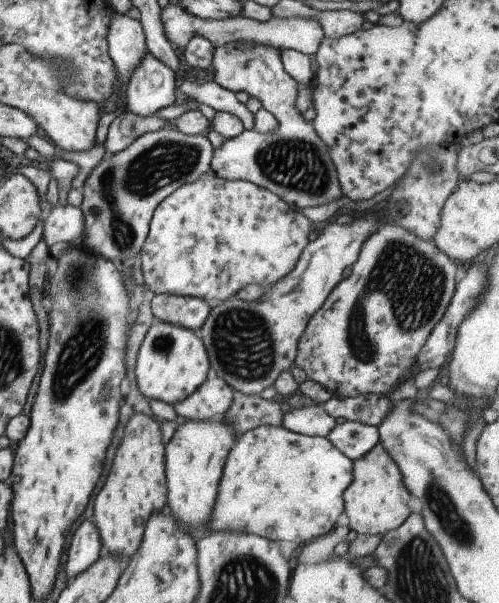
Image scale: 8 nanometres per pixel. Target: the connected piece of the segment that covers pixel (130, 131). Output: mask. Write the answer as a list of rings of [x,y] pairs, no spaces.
[[[123,111],[117,115],[110,123],[104,140],[107,152],[105,154],[115,154],[126,149],[136,138],[148,132],[155,132],[168,126],[168,122],[157,117],[142,119]]]

